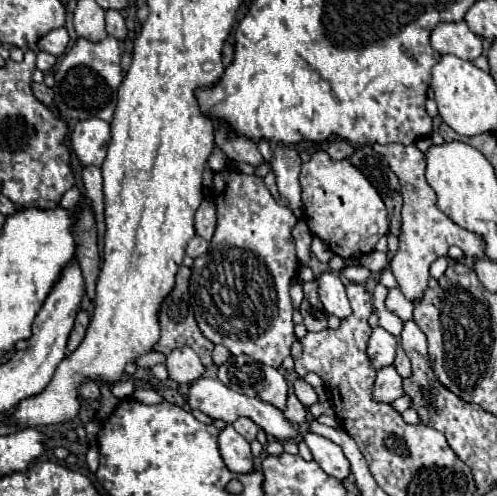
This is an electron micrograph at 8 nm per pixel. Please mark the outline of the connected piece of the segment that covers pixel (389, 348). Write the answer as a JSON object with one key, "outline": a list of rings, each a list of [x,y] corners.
{"outline":[[[376,326],[376,328],[372,330],[370,346],[368,346],[368,356],[372,358],[376,370],[380,370],[380,368],[384,368],[384,366],[390,366],[390,364],[394,362],[396,344],[398,344],[398,338],[392,336],[390,332],[386,332],[384,328]]]}

